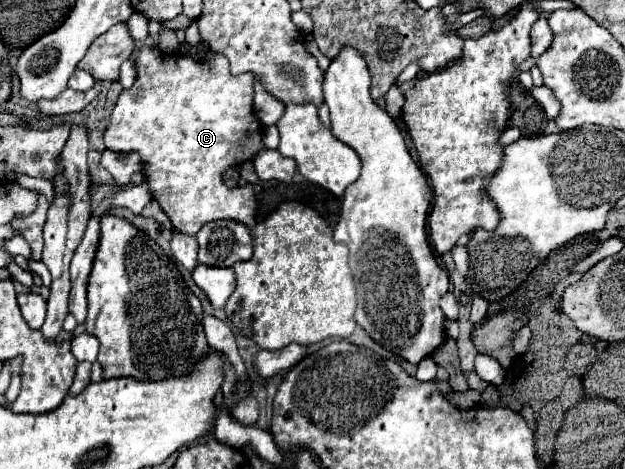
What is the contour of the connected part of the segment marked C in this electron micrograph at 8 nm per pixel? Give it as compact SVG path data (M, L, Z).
M142 47L134 61L136 81L130 89L124 89L114 105L110 127L104 133L104 143L112 151L138 153L142 157L146 183L170 217L172 225L180 233L196 235L202 223L214 219L234 219L252 227L256 213L256 199L250 187L228 189L222 181L226 169L254 161L254 157L266 149L262 141L262 123L254 115L254 73L232 75L230 63L220 51L208 51L202 59L188 55L166 55L156 47Z

